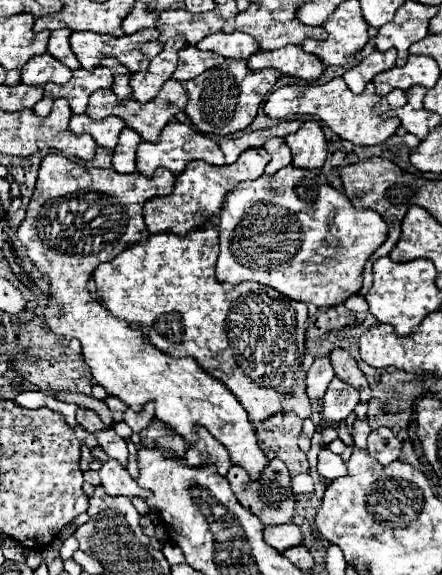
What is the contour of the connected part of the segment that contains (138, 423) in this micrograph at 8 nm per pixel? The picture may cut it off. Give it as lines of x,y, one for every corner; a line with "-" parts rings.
149,402
145,406
143,412
133,412
131,408
127,408
125,412
125,424
133,430
133,432
141,432
143,428
147,428
147,424
153,420
153,404

